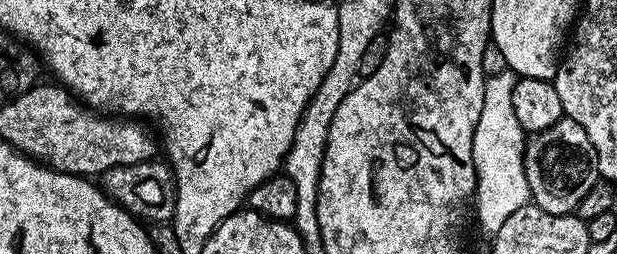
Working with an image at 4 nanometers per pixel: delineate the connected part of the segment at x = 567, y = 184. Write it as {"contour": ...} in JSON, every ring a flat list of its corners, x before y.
{"contour":[[565,115,556,123,552,123,552,127,533,134,525,142,523,163,533,204,539,205,541,209,552,215,573,214,580,201,584,199,588,191,592,190,593,185,600,179,594,148,584,131,584,127,580,127,580,123,576,123]]}

